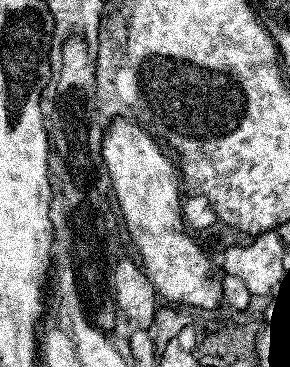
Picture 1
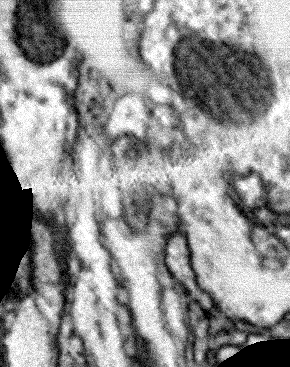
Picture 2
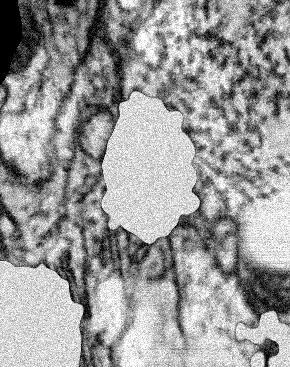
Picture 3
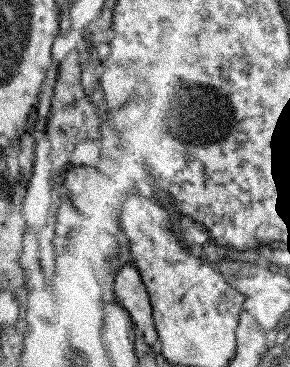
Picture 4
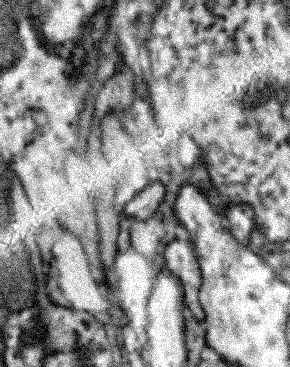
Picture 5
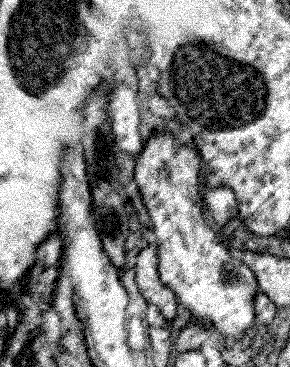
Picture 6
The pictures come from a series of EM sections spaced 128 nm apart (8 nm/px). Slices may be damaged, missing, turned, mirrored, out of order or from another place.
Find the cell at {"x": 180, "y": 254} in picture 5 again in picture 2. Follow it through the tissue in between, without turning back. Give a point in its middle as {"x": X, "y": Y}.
{"x": 178, "y": 254}

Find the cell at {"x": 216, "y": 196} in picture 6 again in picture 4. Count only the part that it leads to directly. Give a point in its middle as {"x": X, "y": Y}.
{"x": 194, "y": 234}

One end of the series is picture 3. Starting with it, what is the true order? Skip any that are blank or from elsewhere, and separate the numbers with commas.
3, 5, 4, 2, 6, 1

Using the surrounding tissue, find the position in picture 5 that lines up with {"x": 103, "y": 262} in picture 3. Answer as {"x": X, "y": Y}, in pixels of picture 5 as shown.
{"x": 123, "y": 244}

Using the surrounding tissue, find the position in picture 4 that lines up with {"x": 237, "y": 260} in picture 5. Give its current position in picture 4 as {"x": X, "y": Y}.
{"x": 192, "y": 280}

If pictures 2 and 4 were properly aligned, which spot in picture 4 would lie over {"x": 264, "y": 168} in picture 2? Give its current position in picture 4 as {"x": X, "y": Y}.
{"x": 211, "y": 200}

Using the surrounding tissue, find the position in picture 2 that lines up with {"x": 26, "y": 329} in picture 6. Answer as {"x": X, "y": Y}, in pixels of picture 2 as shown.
{"x": 69, "y": 312}

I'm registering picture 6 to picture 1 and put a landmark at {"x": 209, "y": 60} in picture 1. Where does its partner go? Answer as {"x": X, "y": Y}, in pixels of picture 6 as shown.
{"x": 236, "y": 47}

